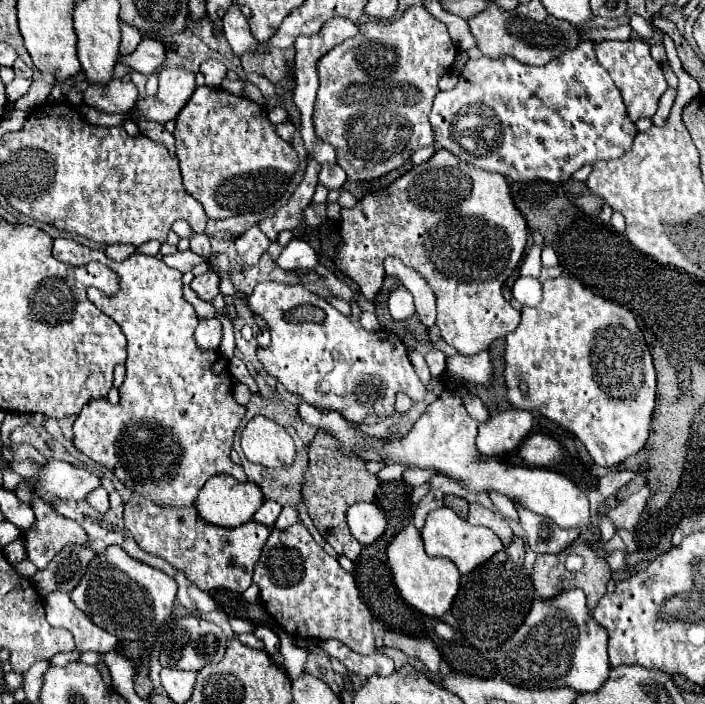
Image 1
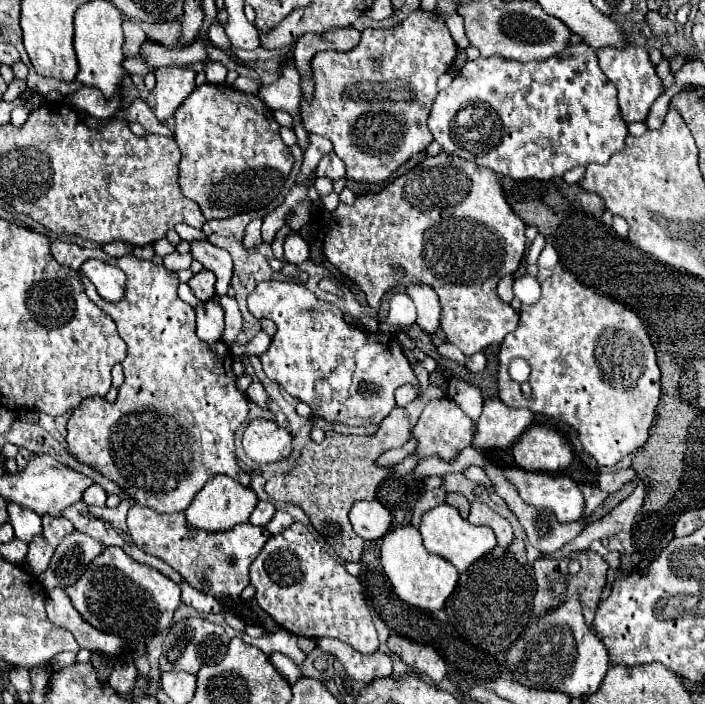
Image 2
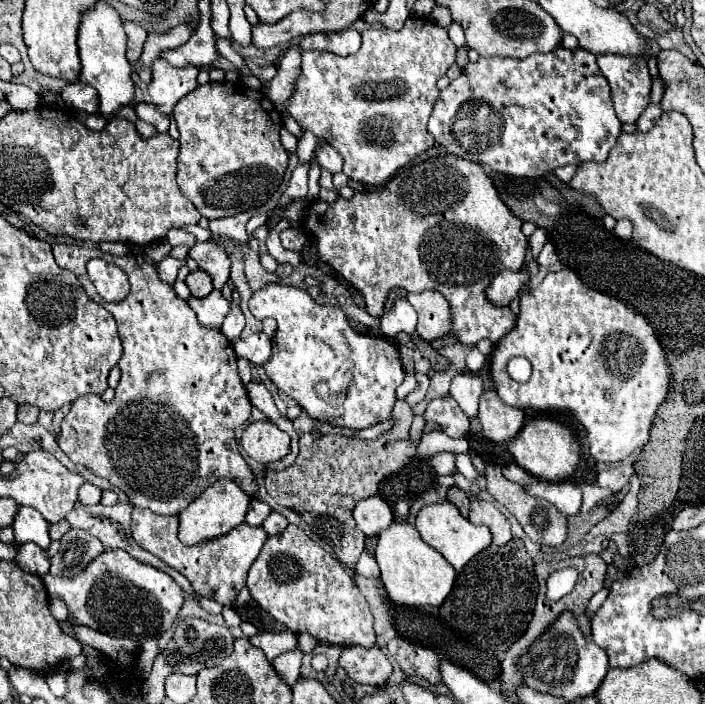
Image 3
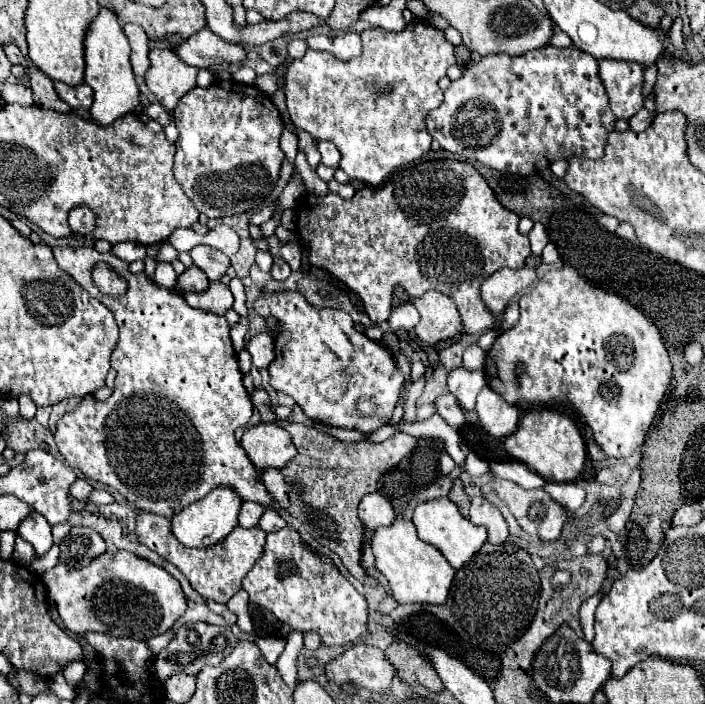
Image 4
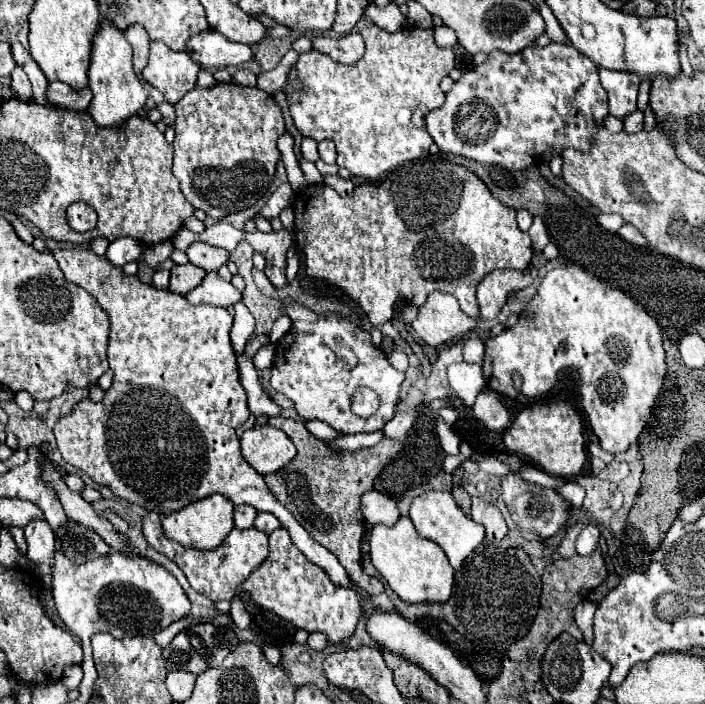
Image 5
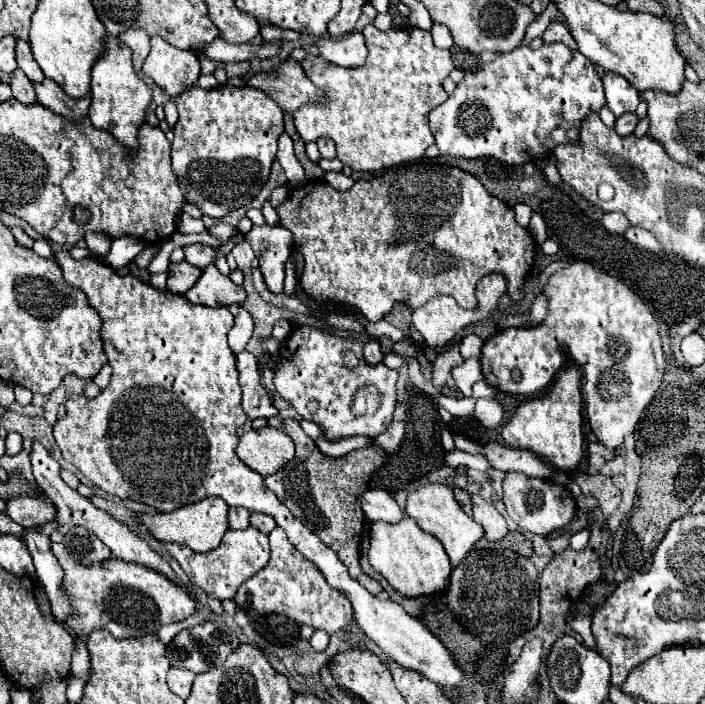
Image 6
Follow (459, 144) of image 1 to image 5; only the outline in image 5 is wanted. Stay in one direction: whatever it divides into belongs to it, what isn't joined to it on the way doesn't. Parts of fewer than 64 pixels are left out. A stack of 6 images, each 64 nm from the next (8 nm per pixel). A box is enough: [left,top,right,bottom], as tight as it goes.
[426,44,606,170]

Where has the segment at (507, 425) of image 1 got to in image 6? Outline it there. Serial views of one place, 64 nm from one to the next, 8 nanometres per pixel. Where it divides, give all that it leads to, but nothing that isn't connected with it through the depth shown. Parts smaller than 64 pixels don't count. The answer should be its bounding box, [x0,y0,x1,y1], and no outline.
[474,398,504,428]

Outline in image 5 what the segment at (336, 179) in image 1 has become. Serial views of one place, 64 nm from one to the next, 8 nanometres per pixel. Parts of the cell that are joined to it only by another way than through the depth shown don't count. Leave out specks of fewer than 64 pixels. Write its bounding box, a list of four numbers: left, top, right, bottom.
[318,140,336,164]

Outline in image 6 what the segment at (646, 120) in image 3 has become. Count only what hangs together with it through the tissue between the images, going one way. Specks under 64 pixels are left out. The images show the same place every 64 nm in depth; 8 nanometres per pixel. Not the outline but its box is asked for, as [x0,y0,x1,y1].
[614,114,638,136]

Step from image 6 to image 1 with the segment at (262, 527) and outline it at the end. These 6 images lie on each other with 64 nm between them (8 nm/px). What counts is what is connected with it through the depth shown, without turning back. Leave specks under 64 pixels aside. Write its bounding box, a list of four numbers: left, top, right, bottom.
[272,506,298,530]

